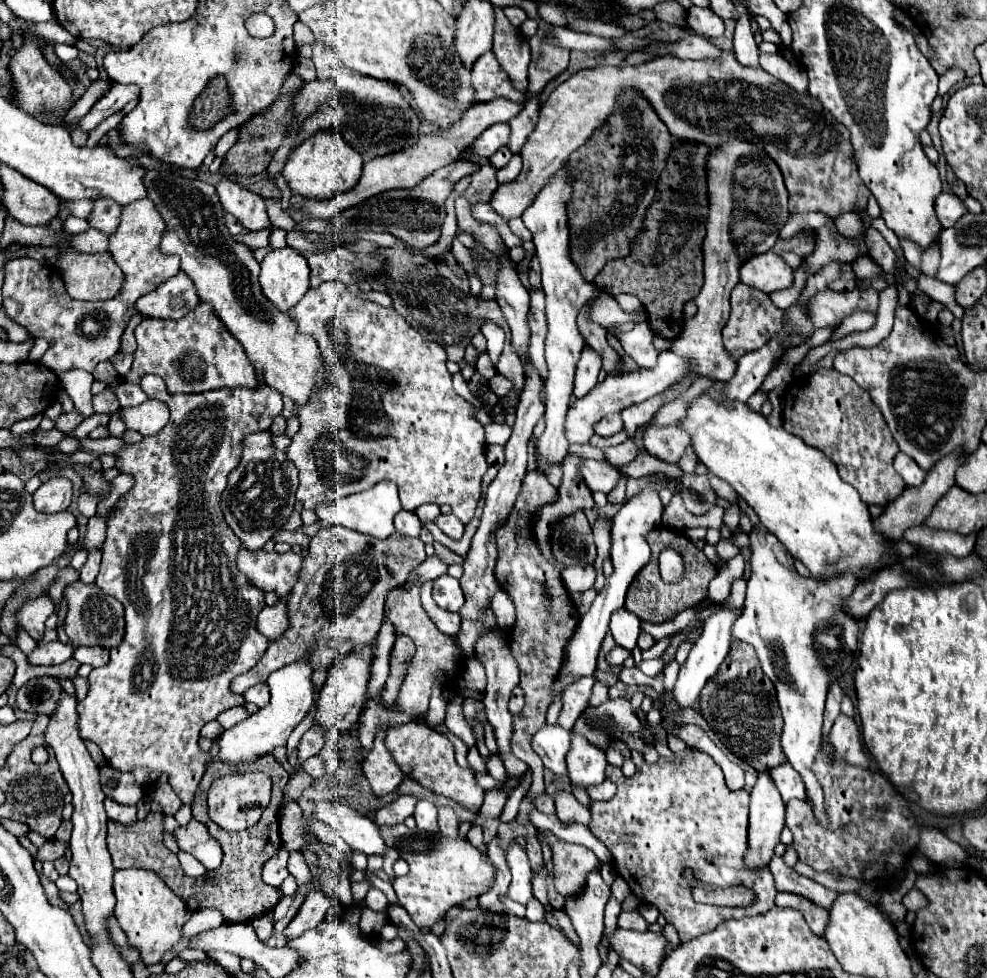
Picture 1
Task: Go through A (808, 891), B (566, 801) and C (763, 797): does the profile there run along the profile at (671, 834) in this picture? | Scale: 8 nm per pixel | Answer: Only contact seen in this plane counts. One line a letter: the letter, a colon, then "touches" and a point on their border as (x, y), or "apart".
A: touches (773, 879)
B: touches (590, 816)
C: touches (746, 840)

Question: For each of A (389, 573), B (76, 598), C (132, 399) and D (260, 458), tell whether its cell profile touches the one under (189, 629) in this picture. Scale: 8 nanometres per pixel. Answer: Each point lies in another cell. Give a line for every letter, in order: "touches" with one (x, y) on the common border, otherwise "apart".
A: touches (245, 672)
B: touches (123, 611)
C: touches (144, 391)
D: touches (226, 486)

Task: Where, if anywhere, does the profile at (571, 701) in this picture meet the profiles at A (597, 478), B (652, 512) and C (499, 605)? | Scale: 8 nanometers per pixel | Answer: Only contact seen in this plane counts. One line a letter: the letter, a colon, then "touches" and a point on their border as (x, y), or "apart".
A: apart
B: touches (585, 676)
C: apart

